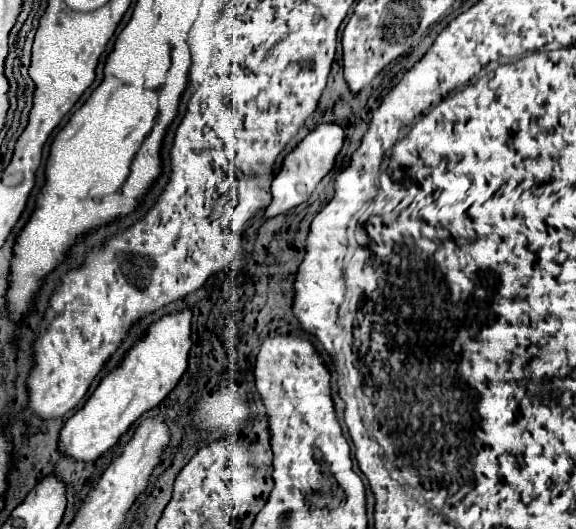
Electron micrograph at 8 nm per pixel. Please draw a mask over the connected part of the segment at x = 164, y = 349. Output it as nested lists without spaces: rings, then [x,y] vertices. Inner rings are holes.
[[[183,310],[171,316],[163,316],[149,326],[145,338],[141,338],[125,356],[119,368],[111,370],[81,410],[77,410],[63,426],[59,438],[59,450],[81,462],[97,460],[127,432],[127,428],[145,412],[157,408],[167,394],[177,386],[187,370],[187,356],[191,348],[191,312]]]

